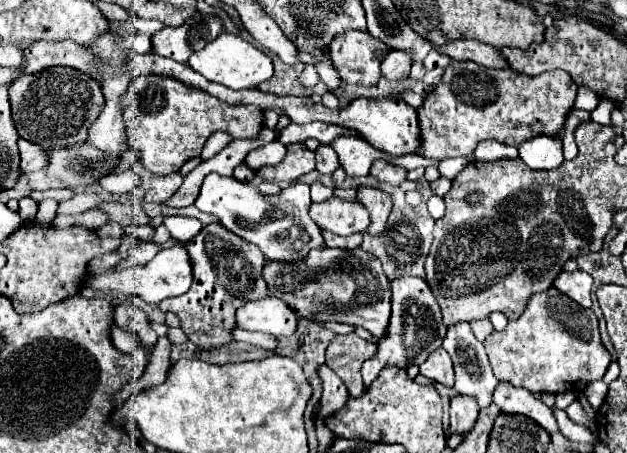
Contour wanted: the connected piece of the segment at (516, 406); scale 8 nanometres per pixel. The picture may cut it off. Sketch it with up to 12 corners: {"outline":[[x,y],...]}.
{"outline":[[499,383],[493,393],[505,413],[537,421],[549,435],[559,431],[553,409],[525,389]]}

